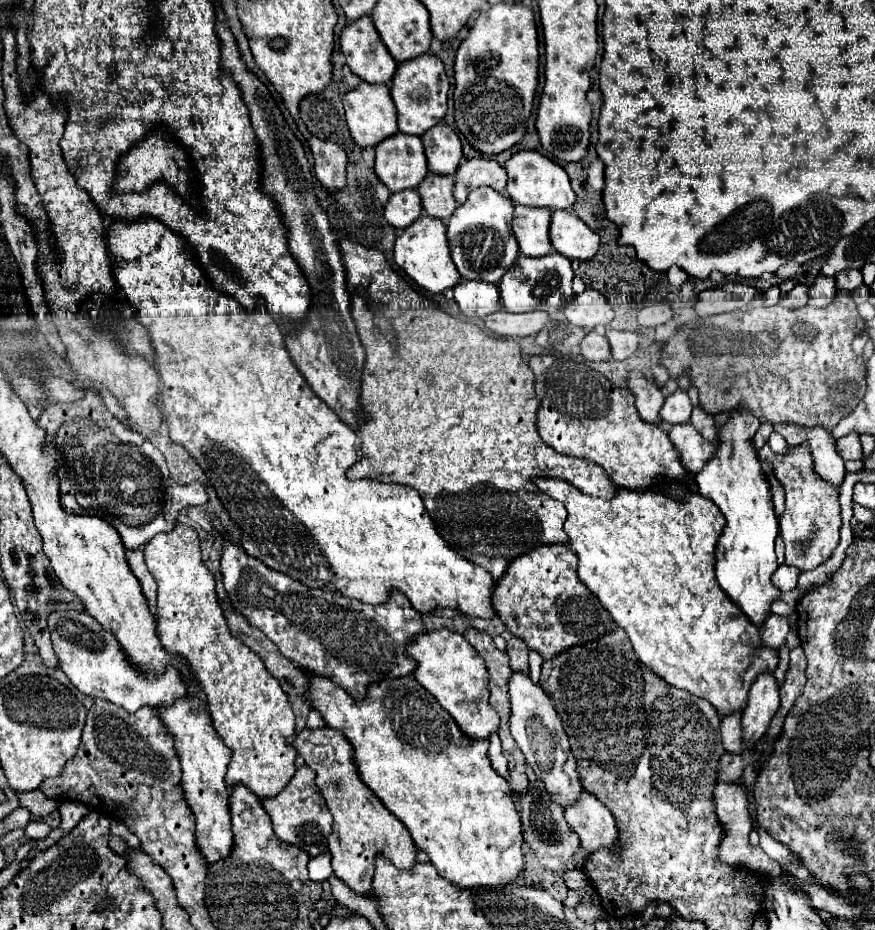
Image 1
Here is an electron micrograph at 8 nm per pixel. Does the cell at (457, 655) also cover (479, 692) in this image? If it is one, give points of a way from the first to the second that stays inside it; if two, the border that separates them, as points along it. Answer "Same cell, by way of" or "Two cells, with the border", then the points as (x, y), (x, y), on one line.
Same cell, by way of (466, 667), (474, 690)

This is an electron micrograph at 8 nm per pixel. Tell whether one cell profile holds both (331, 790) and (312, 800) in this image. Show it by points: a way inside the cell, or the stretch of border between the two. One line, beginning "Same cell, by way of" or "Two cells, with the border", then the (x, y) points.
Two cells, with the border (306, 766), (312, 768), (315, 772), (316, 786), (320, 789), (328, 810), (330, 810), (333, 816), (332, 833), (328, 836), (327, 849)

